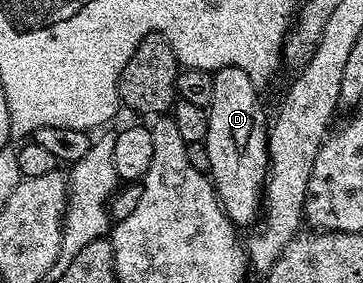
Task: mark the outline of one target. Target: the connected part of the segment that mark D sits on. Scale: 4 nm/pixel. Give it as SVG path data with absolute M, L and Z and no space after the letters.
M223 67L213 73L213 98L207 110L209 118L204 139L210 160L208 176L222 209L237 227L258 220L269 171L269 125L257 89L247 71L239 71L239 67Z

